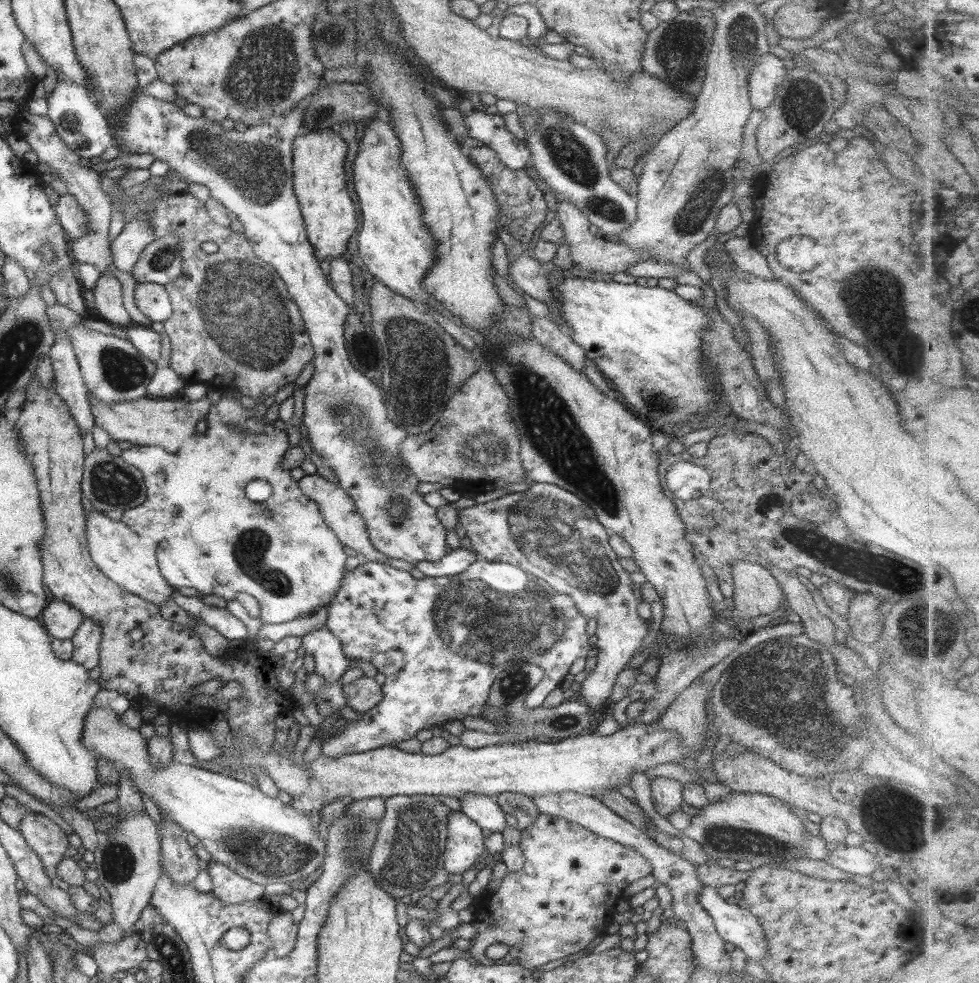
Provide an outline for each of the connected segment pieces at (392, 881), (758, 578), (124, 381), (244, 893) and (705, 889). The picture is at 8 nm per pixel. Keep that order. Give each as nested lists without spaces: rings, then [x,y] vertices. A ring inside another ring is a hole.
[[[398,795],[385,802],[386,813],[379,822],[378,836],[366,868],[376,885],[400,900],[409,895],[417,896],[426,888],[433,890],[449,883],[450,874],[444,867],[444,853],[451,810],[438,798],[425,795]]]
[[[736,561],[731,564],[734,577],[733,618],[741,626],[742,634],[753,631],[750,621],[760,614],[776,615],[784,602],[783,590],[772,573],[753,562]],[[779,608],[779,609],[778,609]]]
[[[83,321],[72,325],[66,331],[66,338],[70,340],[71,345],[74,345],[86,388],[96,400],[112,404],[148,397],[148,385],[151,384],[154,374],[157,373],[157,367],[162,363],[148,360],[124,338],[89,330]]]
[[[210,859],[206,865],[208,873],[210,873],[210,878],[212,879],[212,884],[214,885],[211,893],[222,904],[232,906],[233,904],[242,904],[243,902],[261,900],[264,897],[264,885],[251,882],[250,880],[239,876],[236,872],[233,872],[230,868],[228,868],[228,866],[225,866],[225,864],[220,864],[214,859]]]
[[[702,886],[698,904],[713,918],[718,934],[730,948],[740,948],[747,959],[760,963],[767,957],[767,940],[756,915],[720,897],[714,886]]]

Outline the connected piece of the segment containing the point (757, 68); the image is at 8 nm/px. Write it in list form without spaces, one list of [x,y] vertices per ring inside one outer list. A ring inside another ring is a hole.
[[[768,52],[753,64],[748,76],[748,94],[752,108],[764,110],[776,96],[776,85],[786,76],[788,70],[782,59]]]

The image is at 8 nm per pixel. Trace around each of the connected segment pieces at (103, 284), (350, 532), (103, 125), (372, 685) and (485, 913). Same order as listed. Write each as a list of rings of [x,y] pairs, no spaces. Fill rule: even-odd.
[[[100,274],[94,292],[94,302],[98,315],[118,328],[130,328],[134,325],[125,310],[122,297],[122,284],[113,274]]]
[[[318,473],[312,475],[304,474],[298,481],[302,492],[310,497],[316,504],[319,504],[321,515],[324,517],[326,524],[336,533],[338,540],[345,547],[356,551],[358,555],[362,555],[365,561],[370,562],[386,562],[387,556],[378,552],[372,544],[368,531],[366,530],[366,523],[364,517],[358,512],[355,500],[338,484],[327,481]]]
[[[57,79],[47,96],[47,101],[49,106],[47,117],[54,123],[56,132],[67,147],[79,154],[82,159],[100,156],[106,148],[114,144],[108,119],[86,87],[72,81]]]
[[[363,676],[356,682],[343,685],[347,696],[347,706],[356,712],[364,713],[376,708],[383,699],[383,690],[376,679]]]
[[[539,815],[534,824],[521,831],[520,840],[525,856],[524,867],[518,873],[507,872],[498,888],[478,898],[475,917],[470,922],[478,929],[478,933],[470,939],[472,948],[469,951],[476,958],[477,964],[512,964],[520,954],[526,954],[528,960],[539,967],[580,952],[594,938],[607,932],[611,916],[625,899],[628,885],[652,875],[650,862],[636,852],[636,849],[601,837],[587,828],[556,816]],[[496,942],[507,944],[510,949],[501,959],[488,959],[486,948]]]

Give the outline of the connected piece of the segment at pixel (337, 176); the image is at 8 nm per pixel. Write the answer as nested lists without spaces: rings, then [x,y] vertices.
[[[337,129],[317,130],[295,137],[293,148],[293,191],[298,199],[303,216],[307,238],[316,250],[316,259],[327,262],[342,257],[346,252],[348,240],[358,228],[358,216],[352,199],[346,189],[346,175],[344,174],[344,159],[346,158],[347,145],[340,137]]]

